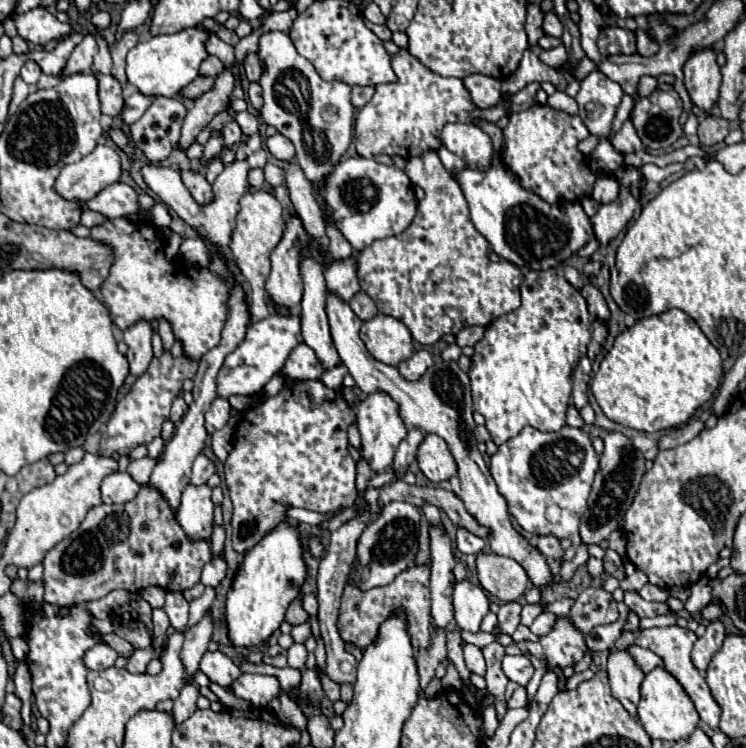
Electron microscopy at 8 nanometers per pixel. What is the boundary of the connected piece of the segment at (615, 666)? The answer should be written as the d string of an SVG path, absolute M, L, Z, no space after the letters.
M616 651L608 657L608 677L610 677L610 689L612 695L636 717L636 707L640 701L640 681L644 679L644 673L636 667L628 651Z

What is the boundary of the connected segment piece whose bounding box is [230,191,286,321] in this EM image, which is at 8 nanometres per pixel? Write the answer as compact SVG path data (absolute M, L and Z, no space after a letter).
M248 191L240 199L240 211L236 215L236 227L232 231L230 241L230 253L234 263L238 265L246 285L248 285L248 299L250 299L250 317L254 321L260 321L270 315L268 303L264 299L264 283L270 275L270 253L280 243L284 233L284 217L282 217L282 205L276 197L272 197L268 191Z

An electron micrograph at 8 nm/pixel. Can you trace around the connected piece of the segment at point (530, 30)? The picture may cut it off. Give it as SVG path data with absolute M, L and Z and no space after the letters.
M528 3L526 33L528 33L530 47L534 47L538 43L538 39L544 35L544 31L542 31L542 19L544 19L544 11L540 9L540 5L538 3Z

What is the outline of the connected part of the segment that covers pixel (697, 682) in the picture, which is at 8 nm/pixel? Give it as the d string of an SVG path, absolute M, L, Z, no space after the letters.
M670 625L670 627L640 629L640 635L636 637L634 643L636 643L638 647L650 649L650 651L656 653L658 657L662 657L664 669L666 669L670 675L674 675L674 679L684 687L684 691L686 691L688 697L692 699L692 703L694 703L694 707L696 707L700 719L702 719L704 723L708 723L710 727L716 729L716 727L718 727L718 719L720 719L720 707L718 707L718 703L714 701L714 697L712 697L712 693L710 693L710 689L708 689L704 677L700 675L700 671L698 671L698 669L692 665L692 661L690 661L690 651L692 651L696 639L698 639L698 637L696 637L690 629L682 629L682 627L678 627L678 625Z

